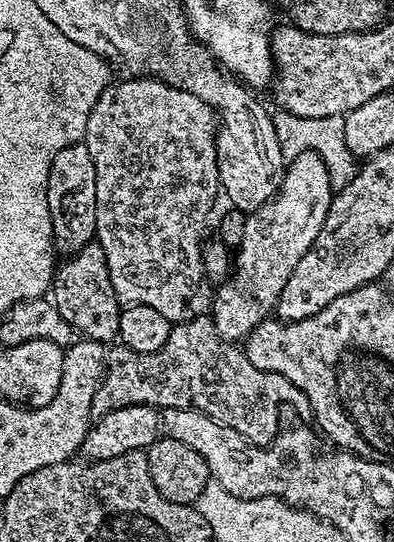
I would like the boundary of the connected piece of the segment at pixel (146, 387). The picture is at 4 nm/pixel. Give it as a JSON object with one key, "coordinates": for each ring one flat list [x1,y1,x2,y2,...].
{"coordinates":[[208,314,190,317,184,323,174,323,163,349,155,349,155,353,135,353,135,349,124,345,113,345,105,356,105,374,101,376,101,384,87,408,88,414,98,420,115,409,123,409,131,405,148,405,158,409,174,407,175,409,195,409,211,416,215,421,235,429,247,441,257,447,266,447,273,442,277,432,282,430,281,418,285,410,293,415,310,414,307,397,298,387,291,385,287,377,279,373,267,373,267,369,255,369,251,365,248,354,241,351,236,342,226,341,213,328,213,320]]}

